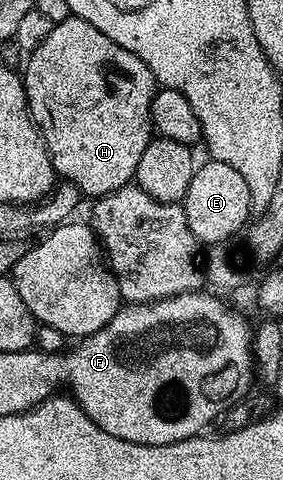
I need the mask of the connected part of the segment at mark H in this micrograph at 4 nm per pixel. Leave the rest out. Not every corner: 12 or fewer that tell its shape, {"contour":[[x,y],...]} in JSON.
{"contour":[[69,16],[24,71],[55,173],[133,181],[154,75]]}

